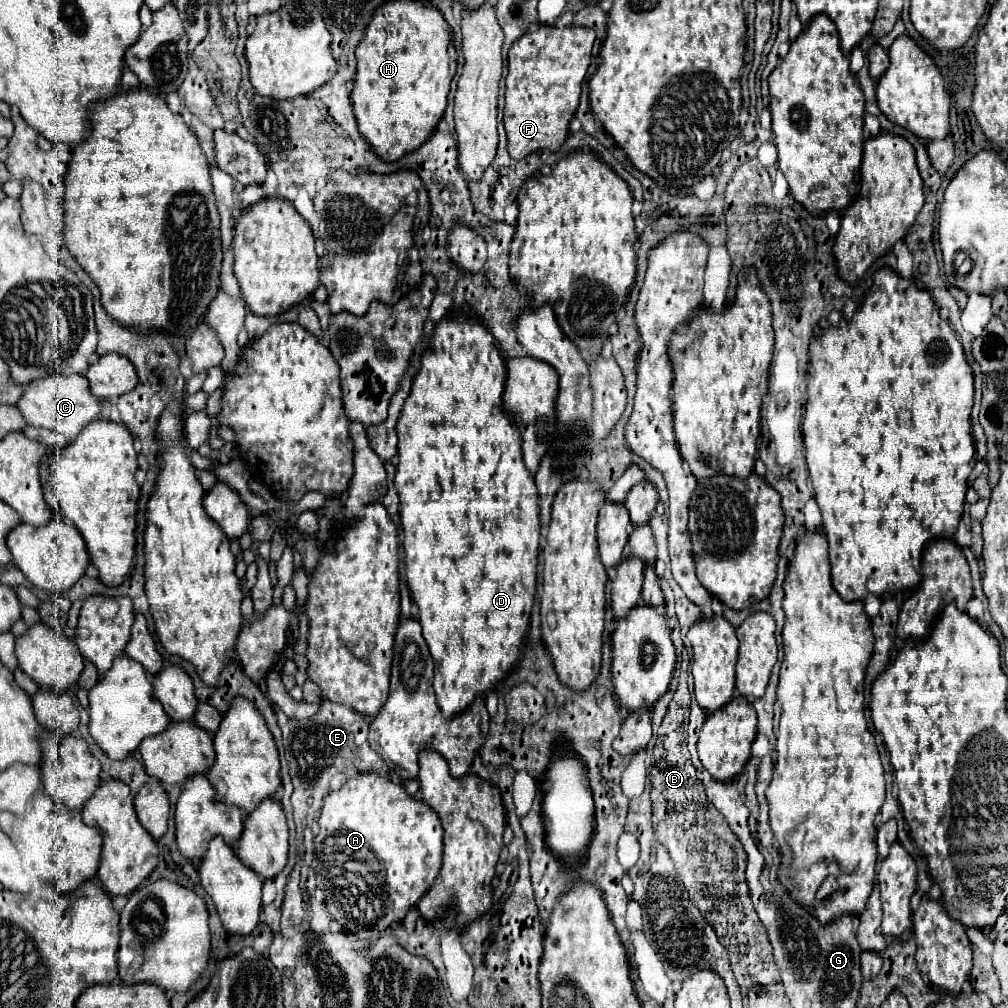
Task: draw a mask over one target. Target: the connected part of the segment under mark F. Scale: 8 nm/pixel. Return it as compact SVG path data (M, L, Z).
M537 26L525 32L509 48L509 74L505 90L505 130L509 154L523 160L533 152L557 152L569 136L569 122L575 116L581 84L591 64L595 32L583 26Z

